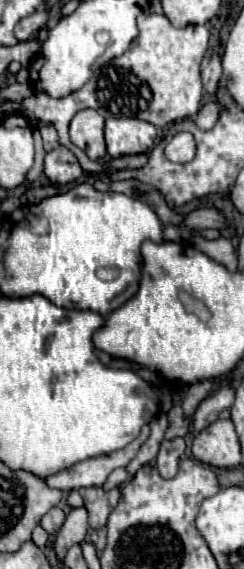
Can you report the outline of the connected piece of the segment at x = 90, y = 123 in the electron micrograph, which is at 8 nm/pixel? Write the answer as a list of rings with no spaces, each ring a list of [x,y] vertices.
[[[81,110],[73,116],[69,126],[71,142],[81,148],[91,160],[101,160],[107,156],[103,140],[105,118],[97,110]]]

